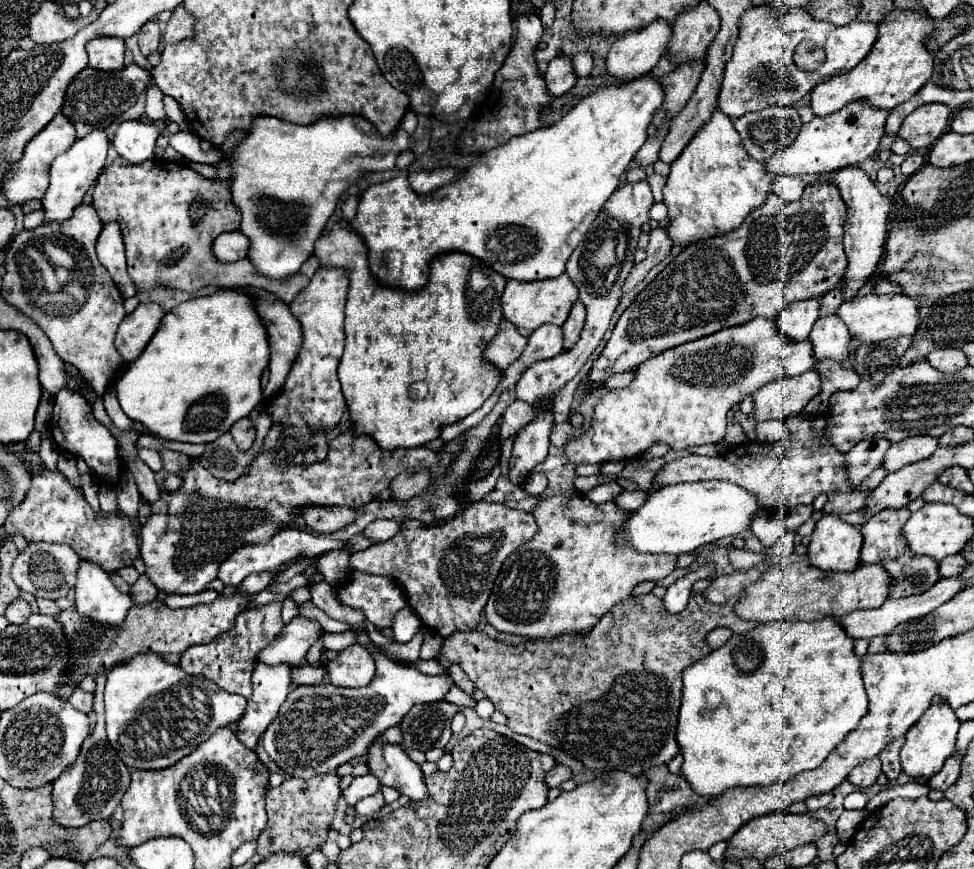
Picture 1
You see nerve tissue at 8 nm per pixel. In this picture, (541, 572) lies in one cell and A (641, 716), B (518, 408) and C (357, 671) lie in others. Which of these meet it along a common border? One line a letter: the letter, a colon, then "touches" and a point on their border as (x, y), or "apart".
A: touches (580, 632)
B: apart
C: apart

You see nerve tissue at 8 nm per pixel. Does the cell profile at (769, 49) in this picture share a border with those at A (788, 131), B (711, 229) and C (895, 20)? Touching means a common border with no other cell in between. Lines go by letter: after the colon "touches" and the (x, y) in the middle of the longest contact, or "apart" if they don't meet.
A: touches (763, 109)
B: touches (725, 113)
C: touches (853, 67)

